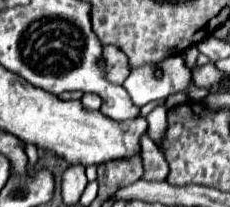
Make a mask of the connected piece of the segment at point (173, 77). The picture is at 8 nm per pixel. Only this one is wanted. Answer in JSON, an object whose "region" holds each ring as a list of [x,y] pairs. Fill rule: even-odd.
{"region":[[[179,54],[157,64],[133,68],[123,88],[139,108],[153,100],[169,98],[177,92],[187,94],[189,100],[203,100],[209,94],[209,88],[199,88],[191,82],[191,68],[185,66],[183,56]]]}

